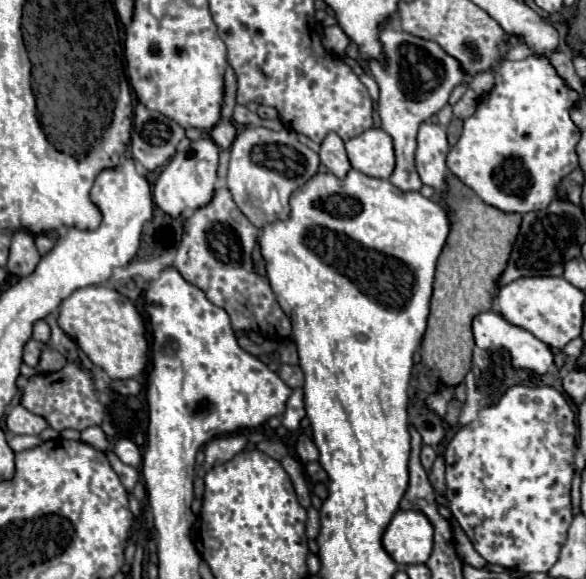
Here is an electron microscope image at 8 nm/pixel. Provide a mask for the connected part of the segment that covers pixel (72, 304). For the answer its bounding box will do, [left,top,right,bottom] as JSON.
[57,285,147,379]

